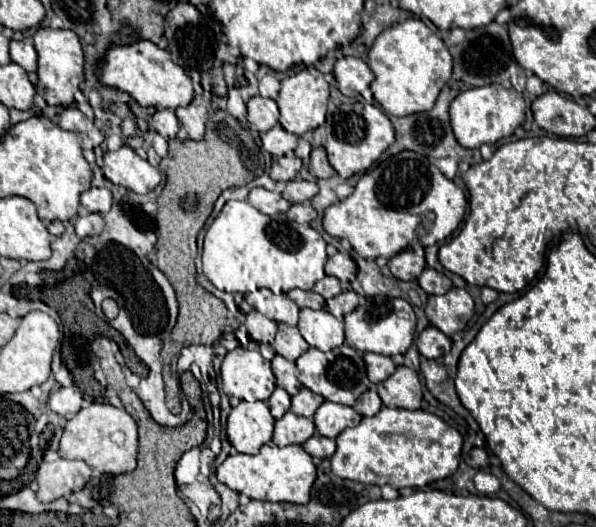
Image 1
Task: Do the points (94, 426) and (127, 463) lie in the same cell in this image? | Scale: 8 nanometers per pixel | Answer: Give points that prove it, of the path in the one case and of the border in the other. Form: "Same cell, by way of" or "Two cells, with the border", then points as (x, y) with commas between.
Same cell, by way of (104, 448)

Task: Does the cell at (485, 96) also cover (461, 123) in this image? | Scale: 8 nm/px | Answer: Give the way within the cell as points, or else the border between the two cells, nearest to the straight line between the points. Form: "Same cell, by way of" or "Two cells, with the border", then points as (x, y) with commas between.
Same cell, by way of (475, 98), (468, 123)

